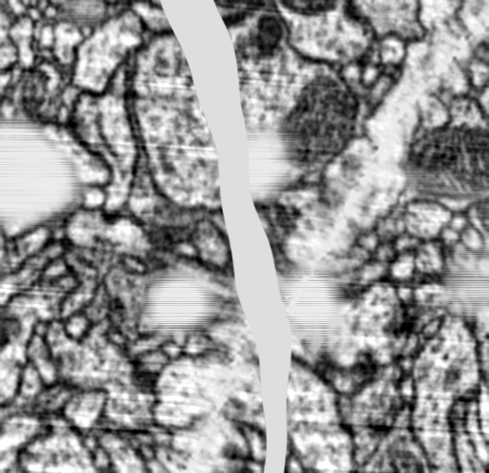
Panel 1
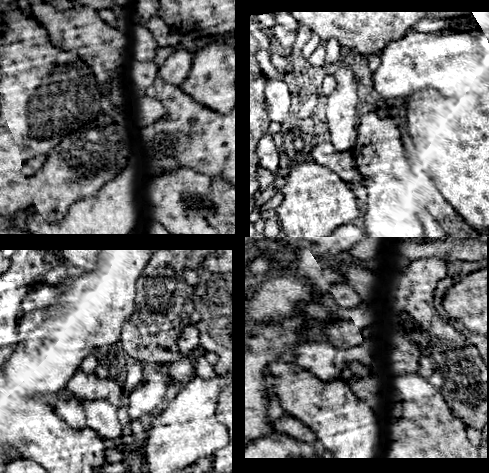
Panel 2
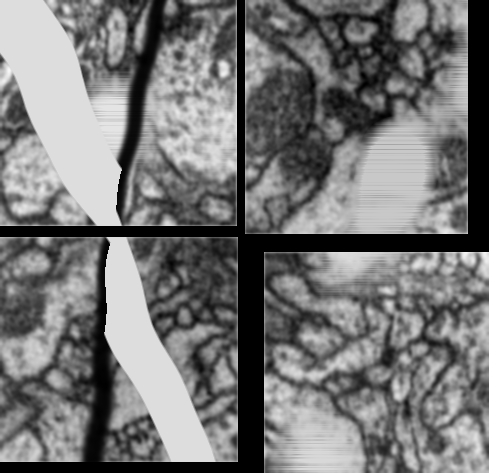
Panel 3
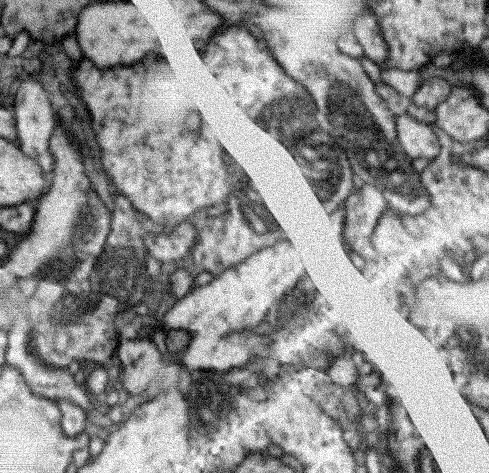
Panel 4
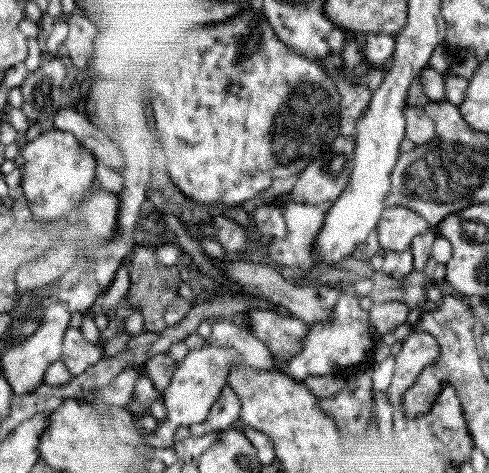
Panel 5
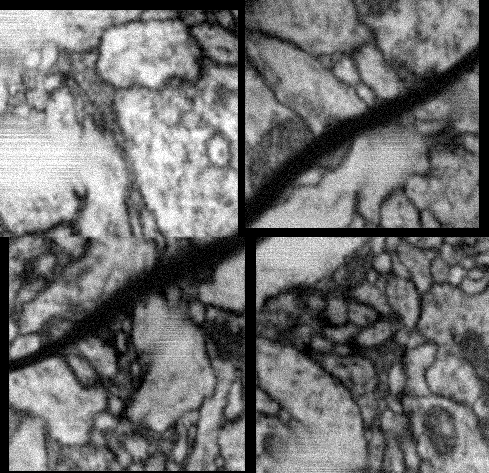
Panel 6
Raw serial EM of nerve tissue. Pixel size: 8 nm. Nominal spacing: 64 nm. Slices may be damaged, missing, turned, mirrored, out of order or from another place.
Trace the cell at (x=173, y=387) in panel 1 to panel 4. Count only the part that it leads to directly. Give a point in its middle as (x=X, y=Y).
(x=161, y=430)

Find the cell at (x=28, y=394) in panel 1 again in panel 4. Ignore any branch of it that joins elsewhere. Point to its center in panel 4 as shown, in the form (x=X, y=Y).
(x=73, y=421)

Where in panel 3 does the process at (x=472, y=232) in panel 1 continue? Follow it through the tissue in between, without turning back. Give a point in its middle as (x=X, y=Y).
(x=469, y=257)

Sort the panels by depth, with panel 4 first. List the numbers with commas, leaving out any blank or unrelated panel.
4, 6, 2, 3, 5, 1

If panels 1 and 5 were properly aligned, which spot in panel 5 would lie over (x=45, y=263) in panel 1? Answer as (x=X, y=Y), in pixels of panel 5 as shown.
(x=76, y=252)

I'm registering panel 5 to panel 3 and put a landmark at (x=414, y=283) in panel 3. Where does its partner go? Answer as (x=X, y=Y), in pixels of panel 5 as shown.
(x=388, y=281)

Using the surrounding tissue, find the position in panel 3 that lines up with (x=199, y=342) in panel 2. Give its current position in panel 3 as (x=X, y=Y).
(x=179, y=291)

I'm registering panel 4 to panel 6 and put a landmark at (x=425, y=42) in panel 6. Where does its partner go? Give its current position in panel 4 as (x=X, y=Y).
(x=423, y=21)

